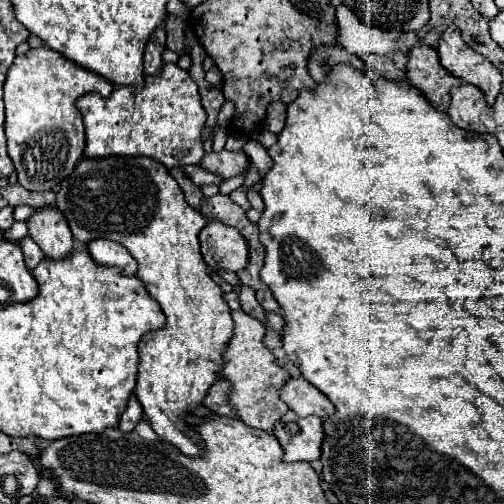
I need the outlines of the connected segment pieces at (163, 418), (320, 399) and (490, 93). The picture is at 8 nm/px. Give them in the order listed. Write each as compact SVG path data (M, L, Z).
M105 157L105 159L81 159L75 171L61 181L57 193L57 209L65 215L71 225L73 237L89 243L93 239L105 237L117 241L129 249L137 261L137 277L145 283L149 295L159 303L161 311L167 317L167 323L159 331L151 331L141 339L139 345L139 377L135 395L143 405L145 417L151 423L153 431L175 449L187 457L201 457L203 445L197 439L197 433L187 425L187 409L193 411L203 405L207 389L221 379L223 353L233 335L231 309L223 299L223 289L209 277L207 265L199 249L199 233L207 225L207 217L191 209L177 181L171 177L165 165L149 157Z
M303 377L289 379L289 383L281 389L281 399L301 417L317 415L325 419L335 413L331 401Z
M457 27L445 29L445 33L439 37L437 51L441 65L449 73L463 79L465 83L473 83L475 87L479 87L487 103L493 105L495 97L501 91L501 73L491 61L481 57L461 39L461 31Z

